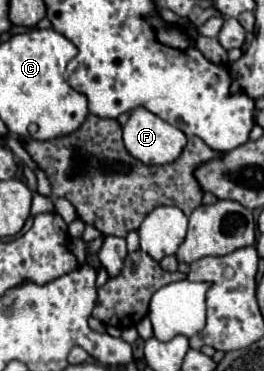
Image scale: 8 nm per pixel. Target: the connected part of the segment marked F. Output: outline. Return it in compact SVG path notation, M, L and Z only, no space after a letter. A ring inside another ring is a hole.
M144 107L130 113L130 119L122 131L128 153L144 165L174 163L186 147L186 135L180 129L152 115Z

